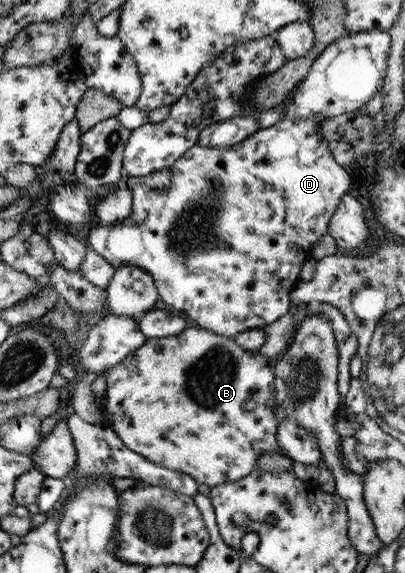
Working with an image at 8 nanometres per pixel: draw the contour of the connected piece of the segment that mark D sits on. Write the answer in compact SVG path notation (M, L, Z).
M308 116L308 118L284 118L281 122L277 122L275 125L272 125L272 127L268 127L268 129L259 129L259 131L256 131L255 134L252 134L250 137L247 137L244 139L244 141L241 141L239 144L226 146L225 148L213 147L213 148L206 148L205 146L201 145L193 145L191 149L182 154L182 157L179 157L175 164L172 167L172 181L169 188L165 190L155 190L151 187L148 187L146 185L142 185L142 183L132 183L132 185L128 185L127 180L127 186L131 191L133 195L133 202L131 207L130 215L127 217L125 221L117 222L116 224L113 224L109 227L107 226L98 226L92 230L89 230L87 233L88 236L85 237L84 243L88 243L88 246L92 248L92 250L96 250L100 256L104 257L104 260L106 262L113 265L114 268L117 268L118 266L138 266L146 272L148 272L152 279L154 280L154 283L156 284L157 291L159 293L159 298L166 303L168 308L171 309L178 309L178 311L182 311L186 314L186 317L190 317L192 320L196 321L196 323L200 326L200 328L206 329L207 331L210 331L212 333L216 333L220 336L226 336L226 337L234 337L238 333L254 329L254 328L265 328L266 325L269 325L270 323L273 323L274 321L277 321L278 318L283 317L286 314L290 313L290 304L291 304L291 290L295 287L297 282L300 280L300 270L302 269L302 265L304 265L304 262L306 261L306 257L310 257L311 249L314 247L314 244L318 243L318 238L320 236L324 235L324 233L328 232L328 226L330 226L330 218L334 216L334 212L336 212L336 208L338 208L338 204L340 204L340 198L344 196L344 194L349 193L350 185L352 185L352 177L350 174L348 174L348 170L345 169L344 166L341 166L334 160L334 156L332 156L332 152L328 150L328 142L326 142L326 138L319 137L317 135L321 131L319 131L319 128L323 125L323 122L325 121L324 118L316 118L316 116Z

